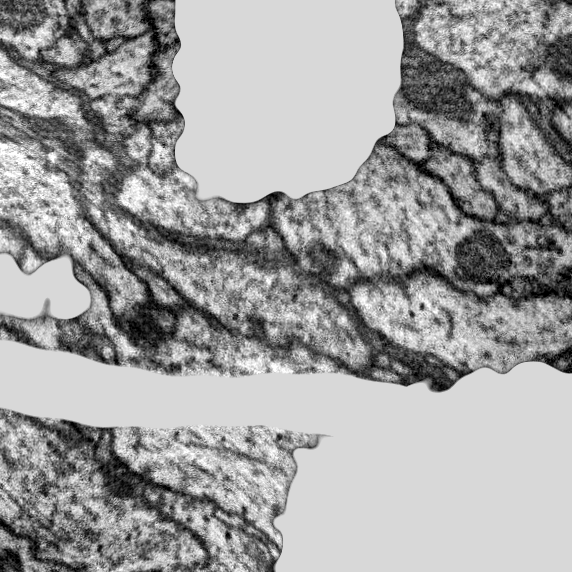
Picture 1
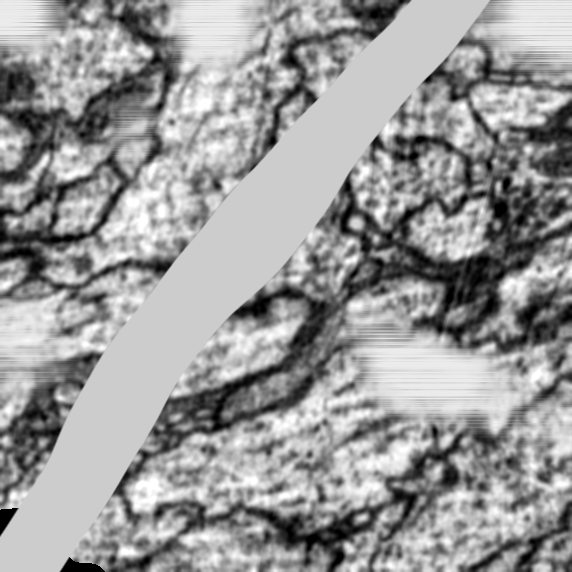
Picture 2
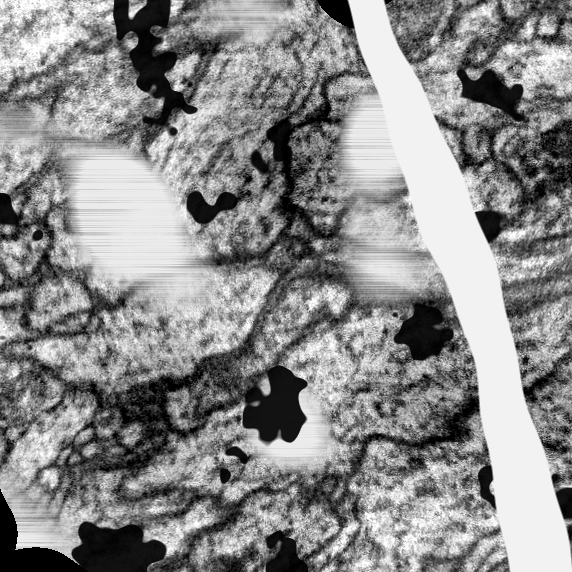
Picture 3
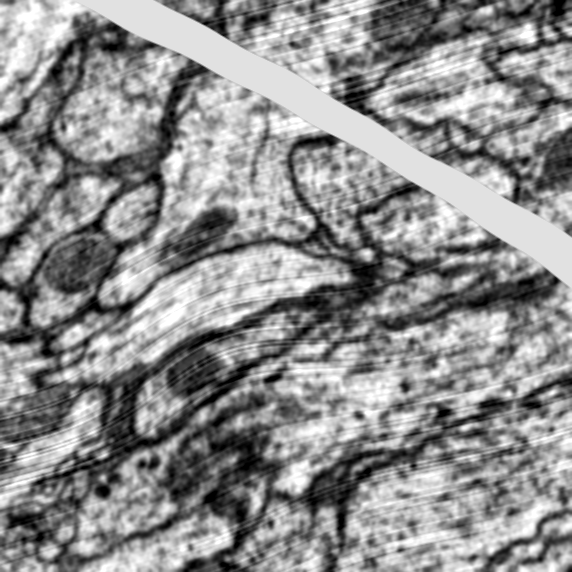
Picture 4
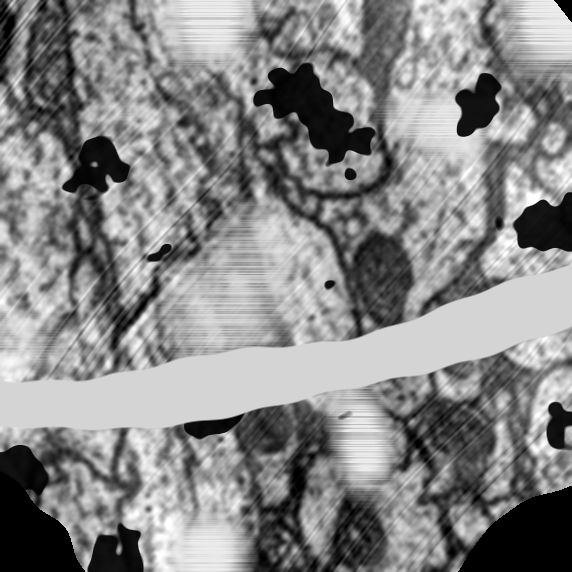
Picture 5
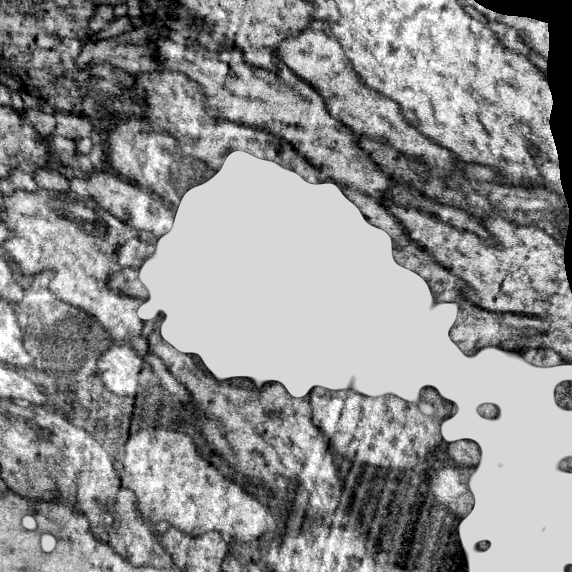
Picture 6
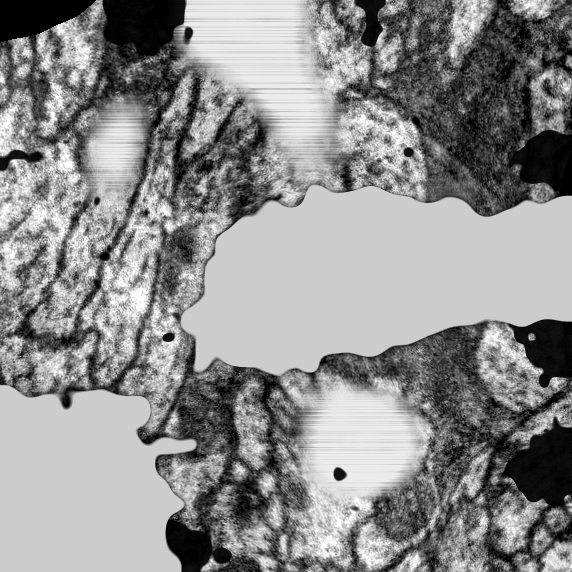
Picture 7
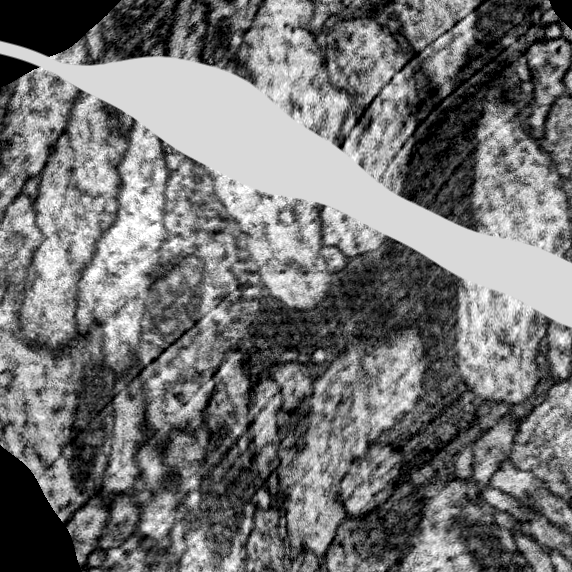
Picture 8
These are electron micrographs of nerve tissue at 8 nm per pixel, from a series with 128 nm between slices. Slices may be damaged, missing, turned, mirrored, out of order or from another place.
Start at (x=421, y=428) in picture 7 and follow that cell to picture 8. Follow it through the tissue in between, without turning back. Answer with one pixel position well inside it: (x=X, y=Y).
(x=367, y=486)

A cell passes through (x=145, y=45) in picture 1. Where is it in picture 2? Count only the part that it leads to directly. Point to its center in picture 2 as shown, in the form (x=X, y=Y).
(x=525, y=107)

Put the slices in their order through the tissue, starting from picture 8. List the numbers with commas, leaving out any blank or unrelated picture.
8, 7, 6, 5, 4, 3, 2, 1

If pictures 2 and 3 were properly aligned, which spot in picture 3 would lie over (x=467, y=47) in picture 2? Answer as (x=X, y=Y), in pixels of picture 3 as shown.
(x=459, y=16)

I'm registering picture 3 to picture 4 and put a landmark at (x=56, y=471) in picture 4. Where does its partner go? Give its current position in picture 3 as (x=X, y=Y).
(x=50, y=460)

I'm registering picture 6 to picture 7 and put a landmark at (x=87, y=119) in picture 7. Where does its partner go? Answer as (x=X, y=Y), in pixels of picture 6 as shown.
(x=511, y=165)

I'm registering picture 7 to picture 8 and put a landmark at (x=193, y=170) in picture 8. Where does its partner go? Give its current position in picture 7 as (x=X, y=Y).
(x=223, y=129)

